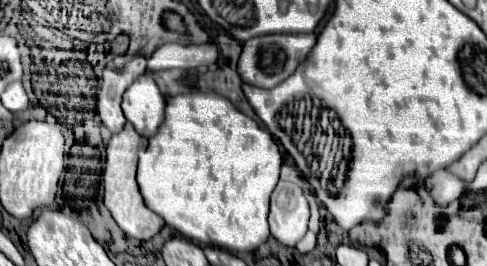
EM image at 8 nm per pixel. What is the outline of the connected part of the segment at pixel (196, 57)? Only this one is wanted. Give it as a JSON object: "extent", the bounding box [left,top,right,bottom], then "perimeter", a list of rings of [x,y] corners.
{"extent":[147,44,217,70],"perimeter":[[[165,44],[153,52],[149,58],[147,70],[169,70],[169,68],[197,68],[211,66],[217,62],[215,44],[201,46],[183,46],[183,44]]]}

